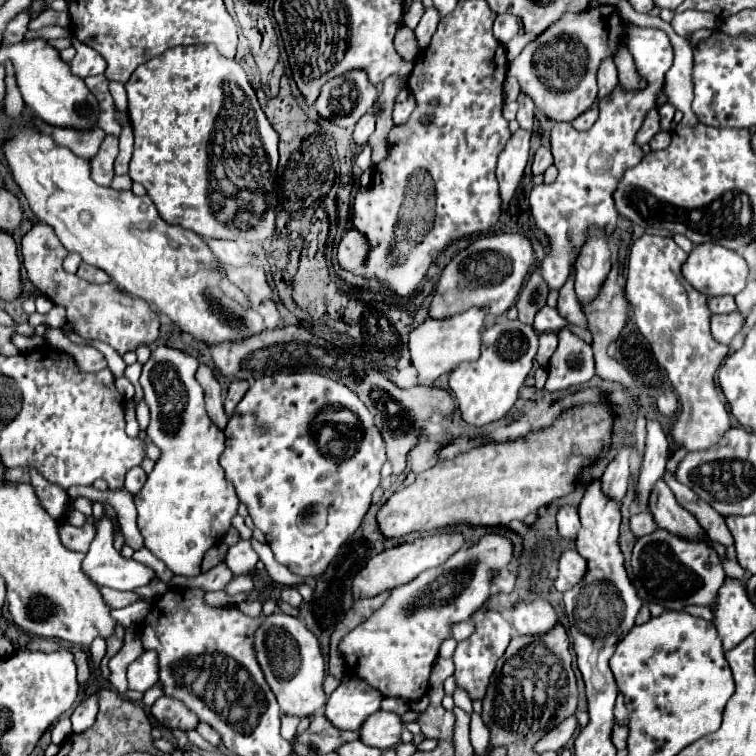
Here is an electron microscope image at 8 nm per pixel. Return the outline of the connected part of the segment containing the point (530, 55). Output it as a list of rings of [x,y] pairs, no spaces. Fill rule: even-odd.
[[[600,5],[590,11],[568,13],[524,47],[518,59],[508,65],[508,75],[518,79],[522,91],[530,95],[536,107],[552,121],[574,121],[588,111],[598,97],[596,69],[600,61],[606,55],[614,55],[622,43],[624,27],[616,7]],[[556,79],[578,79],[578,83],[568,91],[556,91]]]

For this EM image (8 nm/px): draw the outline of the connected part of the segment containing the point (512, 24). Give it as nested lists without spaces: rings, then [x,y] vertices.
[[[498,15],[494,21],[494,37],[502,45],[506,45],[516,35],[518,35],[518,19],[514,15]]]

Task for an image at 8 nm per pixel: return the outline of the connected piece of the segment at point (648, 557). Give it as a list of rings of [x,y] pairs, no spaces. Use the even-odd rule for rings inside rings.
[[[660,529],[652,535],[640,537],[632,551],[632,571],[634,587],[642,601],[662,603],[668,609],[684,609],[688,605],[708,605],[714,607],[718,599],[718,589],[726,581],[722,563],[714,549],[706,543],[694,543],[670,535]]]

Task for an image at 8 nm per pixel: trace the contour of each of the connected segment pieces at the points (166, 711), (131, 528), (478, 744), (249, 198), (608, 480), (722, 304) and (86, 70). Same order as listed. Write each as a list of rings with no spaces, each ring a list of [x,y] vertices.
[[[160,697],[154,705],[152,705],[152,709],[150,709],[150,713],[152,713],[152,717],[154,719],[178,719],[178,721],[182,721],[182,725],[186,725],[186,727],[182,727],[180,731],[192,731],[192,729],[196,729],[198,727],[198,719],[196,719],[196,715],[192,713],[192,711],[188,711],[180,701],[176,701],[176,699],[172,699],[172,697]]]
[[[70,487],[68,489],[70,499],[76,497],[86,497],[90,501],[102,501],[102,503],[110,503],[116,513],[118,513],[118,521],[122,527],[122,533],[126,537],[126,545],[132,547],[134,551],[140,551],[144,547],[142,543],[142,535],[136,527],[136,507],[134,507],[134,499],[132,493],[126,489],[120,491],[98,491],[94,487]]]
[[[472,713],[470,720],[470,741],[472,747],[474,747],[474,751],[476,751],[478,755],[484,753],[488,739],[490,739],[490,733],[488,733],[488,729],[484,727],[480,715],[478,715],[478,713]]]
[[[188,45],[188,47],[174,47],[170,51],[164,51],[162,55],[142,63],[132,77],[126,83],[126,93],[128,93],[128,115],[130,123],[134,129],[134,153],[130,161],[130,177],[146,187],[146,193],[154,201],[158,213],[166,223],[170,225],[180,225],[182,229],[190,229],[202,237],[214,237],[214,239],[246,239],[246,241],[256,241],[256,239],[266,239],[274,235],[274,219],[276,219],[276,201],[278,201],[278,175],[276,175],[276,165],[278,165],[278,133],[272,129],[268,123],[264,111],[258,105],[256,93],[248,83],[246,71],[226,59],[224,55],[218,53],[214,45]]]
[[[624,447],[600,477],[602,491],[610,499],[620,501],[628,491],[628,479],[630,479],[630,449]]]
[[[722,295],[722,297],[710,297],[708,307],[712,313],[732,313],[736,311],[736,303],[732,295]]]
[[[73,35],[71,37],[72,46],[76,49],[76,57],[72,61],[68,61],[72,75],[76,77],[88,77],[88,75],[100,75],[106,69],[106,61],[102,59],[102,55],[94,49],[90,49],[88,45],[80,43]]]

